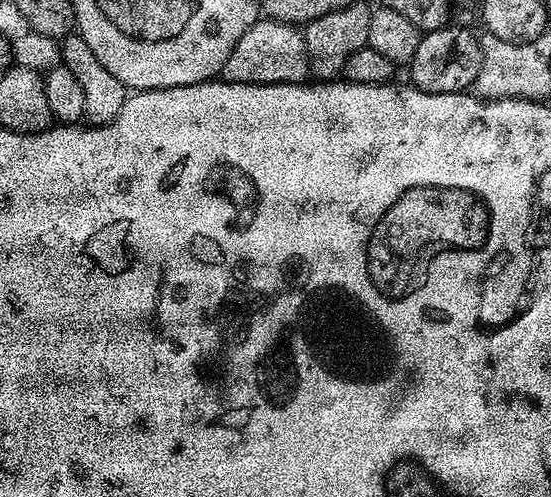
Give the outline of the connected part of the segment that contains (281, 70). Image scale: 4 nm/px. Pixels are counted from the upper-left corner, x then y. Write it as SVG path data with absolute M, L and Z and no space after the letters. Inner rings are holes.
M258 19L235 43L231 59L221 68L220 76L231 83L244 85L299 85L311 77L305 34L298 26L272 19Z

